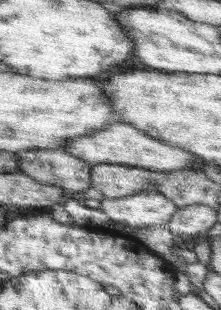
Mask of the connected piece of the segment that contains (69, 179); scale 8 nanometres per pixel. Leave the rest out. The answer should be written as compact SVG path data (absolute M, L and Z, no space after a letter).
M31 148L16 151L18 169L40 183L64 189L68 195L90 188L92 164L72 155L63 148Z

